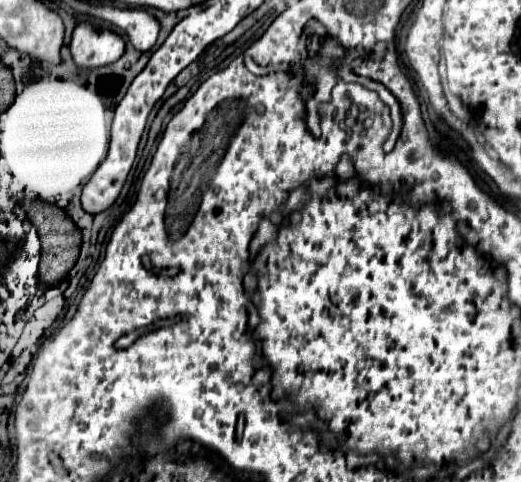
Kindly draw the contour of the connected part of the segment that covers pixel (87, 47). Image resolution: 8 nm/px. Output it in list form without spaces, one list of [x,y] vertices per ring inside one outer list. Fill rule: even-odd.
[[[79,22],[71,38],[71,54],[81,68],[107,66],[125,52],[123,38],[107,28],[97,28],[89,22]]]

